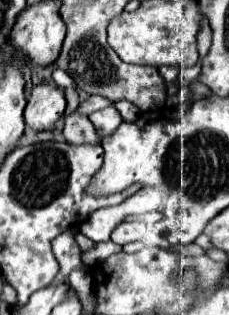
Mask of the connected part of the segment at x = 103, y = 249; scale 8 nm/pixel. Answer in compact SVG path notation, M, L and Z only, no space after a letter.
M112 241L96 243L92 249L88 249L88 251L84 251L84 253L82 253L82 263L84 263L86 267L92 267L92 265L96 265L96 263L104 261L106 257L110 257L112 253L118 253L120 249L122 249L122 247L120 247L120 245L116 245L116 243L112 243Z

